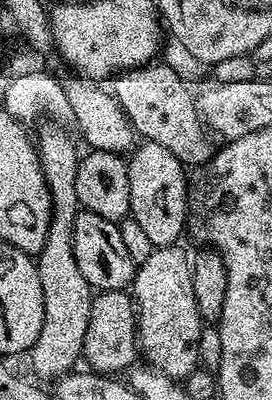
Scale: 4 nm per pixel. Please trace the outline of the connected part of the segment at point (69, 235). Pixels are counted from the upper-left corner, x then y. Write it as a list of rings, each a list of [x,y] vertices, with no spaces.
[[[43,123],[38,126],[37,148],[41,171],[51,196],[51,222],[45,235],[45,247],[37,254],[41,291],[45,303],[45,319],[41,323],[41,335],[29,351],[34,376],[61,378],[80,364],[85,343],[85,331],[89,331],[89,307],[93,290],[77,267],[77,255],[73,255],[73,223],[81,212],[77,199],[77,167],[81,149],[59,123]]]

